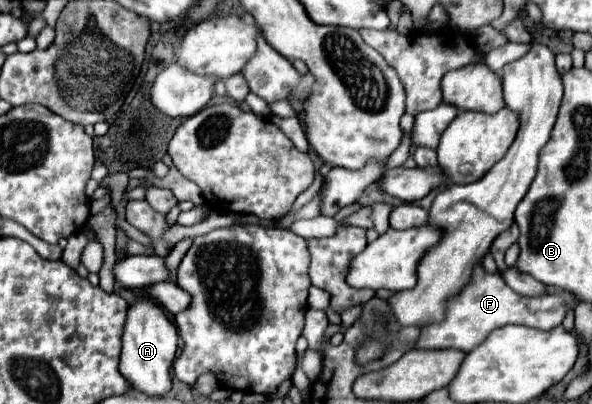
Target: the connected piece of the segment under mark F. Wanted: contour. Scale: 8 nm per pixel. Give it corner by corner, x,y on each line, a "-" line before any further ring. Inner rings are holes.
479,262
473,268
471,280
467,286
447,300
445,318
441,322
435,322
431,326
425,326
421,330
421,336
415,342
415,350
461,350
469,352
477,346
477,342
483,342
483,338
501,326
517,324
517,326
529,326
537,330
551,330
561,324
565,316
567,302
575,302
571,294
545,294
539,298
525,298
521,294
515,294
503,276
499,272
491,274
483,268

